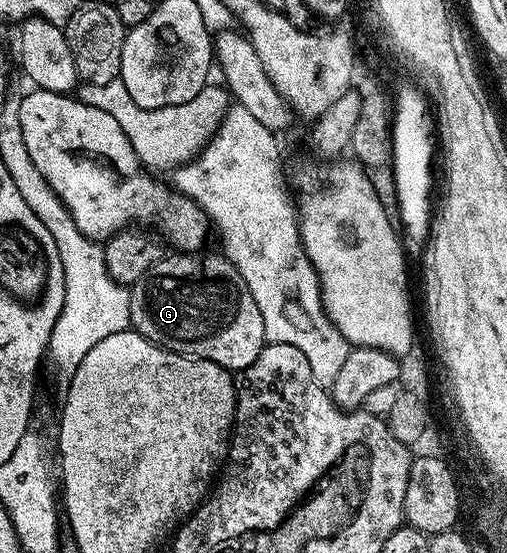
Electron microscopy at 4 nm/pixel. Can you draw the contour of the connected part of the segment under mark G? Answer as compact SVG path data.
M173 251L170 252L170 257L168 254L162 256L160 261L156 261L147 271L147 275L143 275L143 279L139 279L129 289L129 298L131 299L131 319L129 323L142 337L152 341L154 345L160 345L162 349L170 349L173 353L184 353L186 357L196 357L198 361L210 361L230 371L240 371L251 367L251 363L255 363L259 351L265 348L267 344L265 328L263 327L263 315L259 315L259 303L255 303L247 283L243 283L243 275L239 275L239 271L230 263L229 258L220 252L217 252L218 254L209 252L182 253Z

